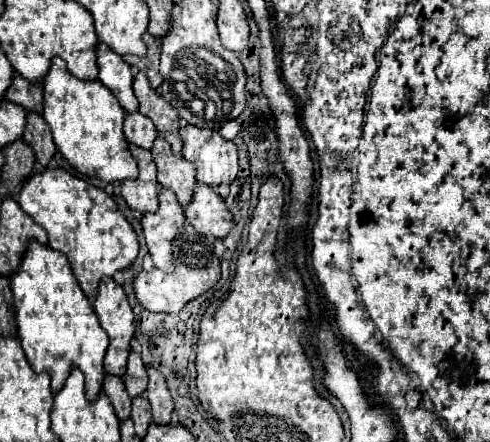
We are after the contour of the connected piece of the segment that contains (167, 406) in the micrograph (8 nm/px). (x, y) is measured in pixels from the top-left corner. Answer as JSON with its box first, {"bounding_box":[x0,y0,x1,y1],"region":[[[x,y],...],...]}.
{"bounding_box":[145,367,173,425],"region":[[[147,367],[147,371],[149,371],[149,387],[145,391],[145,397],[149,399],[153,409],[153,423],[169,425],[173,413],[173,399],[167,389],[167,383],[157,369]]]}

